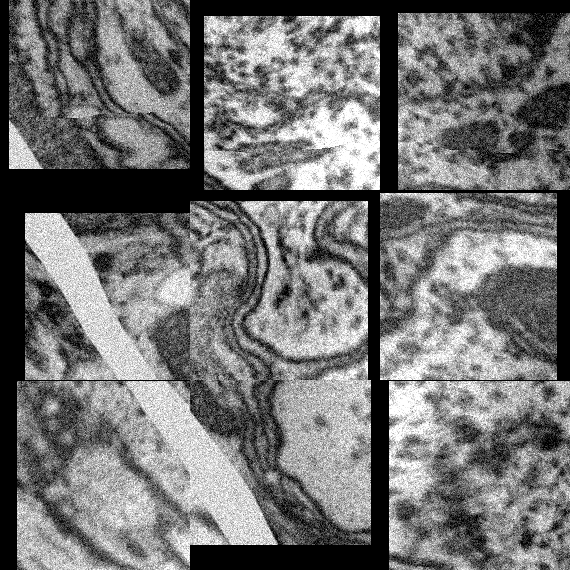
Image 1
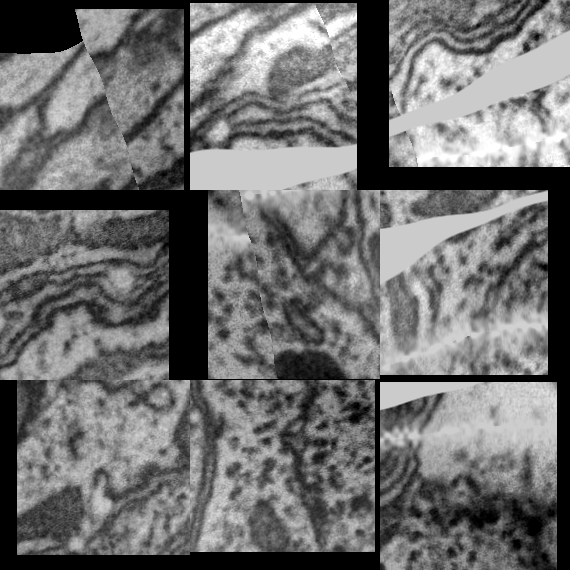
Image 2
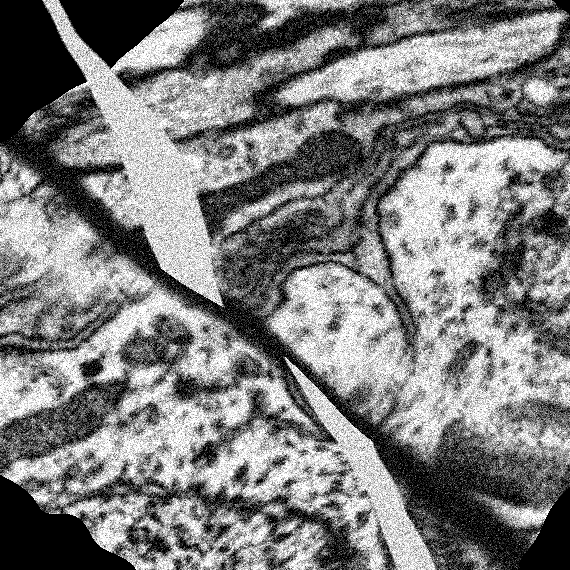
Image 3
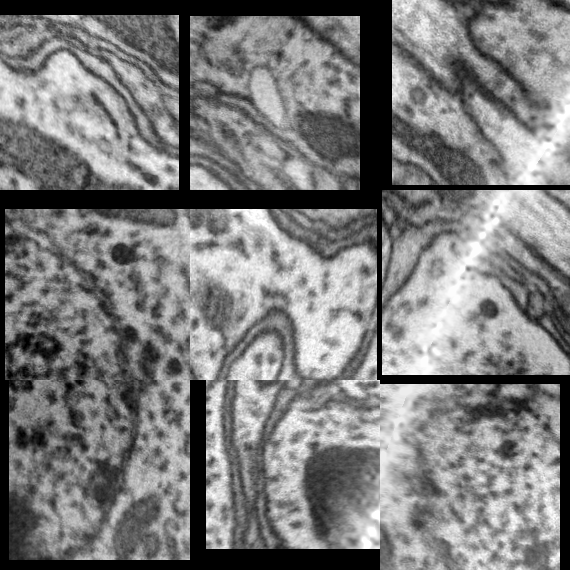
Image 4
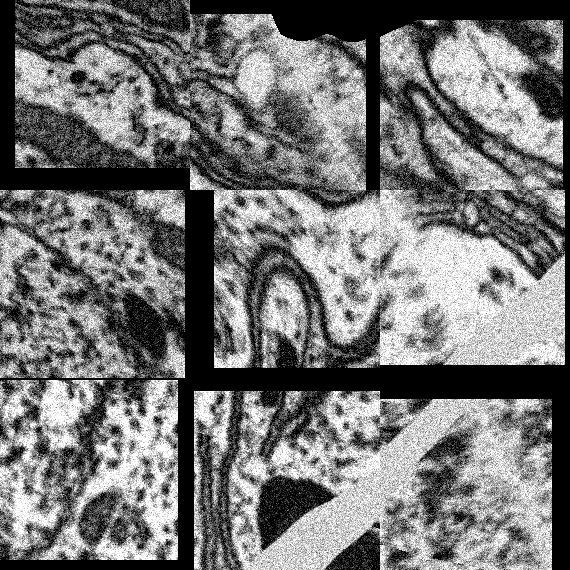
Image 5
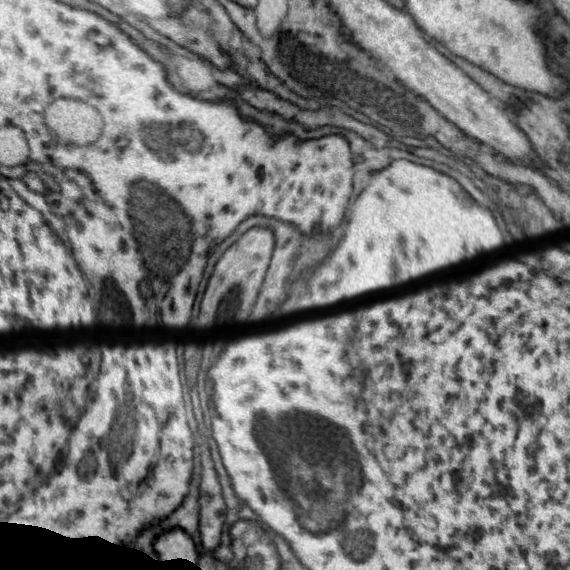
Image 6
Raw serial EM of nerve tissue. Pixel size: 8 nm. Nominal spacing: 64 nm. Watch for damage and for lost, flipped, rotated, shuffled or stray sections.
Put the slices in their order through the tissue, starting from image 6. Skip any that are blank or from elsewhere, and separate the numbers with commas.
6, 5, 4, 3, 2, 1

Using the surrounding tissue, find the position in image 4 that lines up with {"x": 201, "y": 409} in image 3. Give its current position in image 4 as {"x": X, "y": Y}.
{"x": 177, "y": 296}

